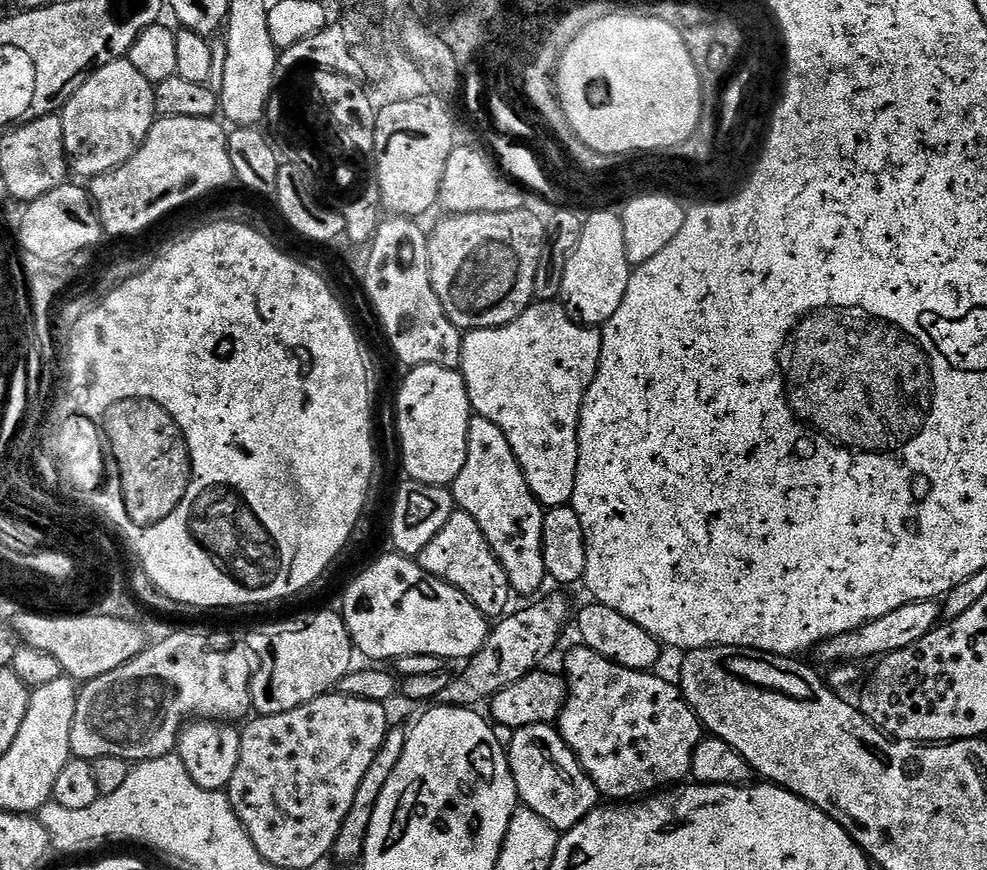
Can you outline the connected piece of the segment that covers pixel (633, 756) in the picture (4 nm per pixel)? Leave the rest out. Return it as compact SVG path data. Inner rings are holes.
M577 647L564 660L564 668L568 671L568 676L566 675L568 698L564 702L564 709L560 712L558 731L560 737L568 743L570 750L578 758L580 765L584 767L584 772L596 784L597 793L601 797L609 796L607 799L612 802L632 802L637 798L647 797L657 790L664 790L687 781L692 771L691 760L694 758L695 748L699 746L702 739L702 725L700 719L696 717L696 711L685 702L679 687L673 681L671 684L668 680L659 680L651 671L636 672L608 660L588 647Z

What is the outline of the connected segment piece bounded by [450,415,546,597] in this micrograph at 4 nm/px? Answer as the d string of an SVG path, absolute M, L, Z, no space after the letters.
M473 415L466 466L462 466L458 478L454 478L450 491L455 507L470 514L482 534L486 534L486 542L490 542L490 550L494 550L502 570L506 570L513 593L517 597L535 597L535 592L546 584L542 556L542 522L546 509L534 498L522 466L518 458L514 458L510 442L506 442L506 434L502 434L490 418Z

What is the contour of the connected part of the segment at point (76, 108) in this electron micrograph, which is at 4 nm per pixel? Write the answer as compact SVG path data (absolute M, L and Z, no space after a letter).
M126 58L115 60L102 66L88 81L64 104L59 113L64 135L64 149L68 155L71 171L85 178L101 176L122 166L132 157L145 138L150 134L152 124L158 119L156 115L156 90L154 85Z

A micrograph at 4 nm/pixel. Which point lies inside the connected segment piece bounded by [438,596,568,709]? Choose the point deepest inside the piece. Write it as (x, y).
(517, 644)

